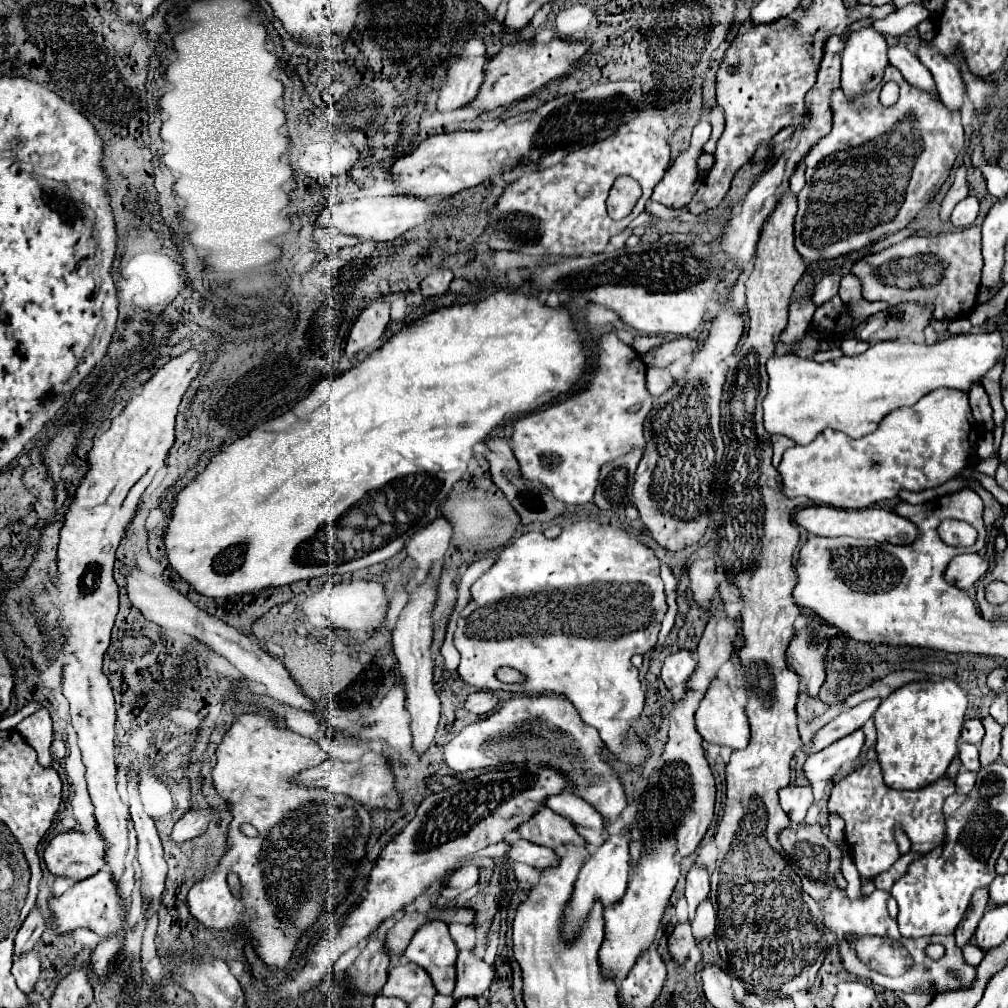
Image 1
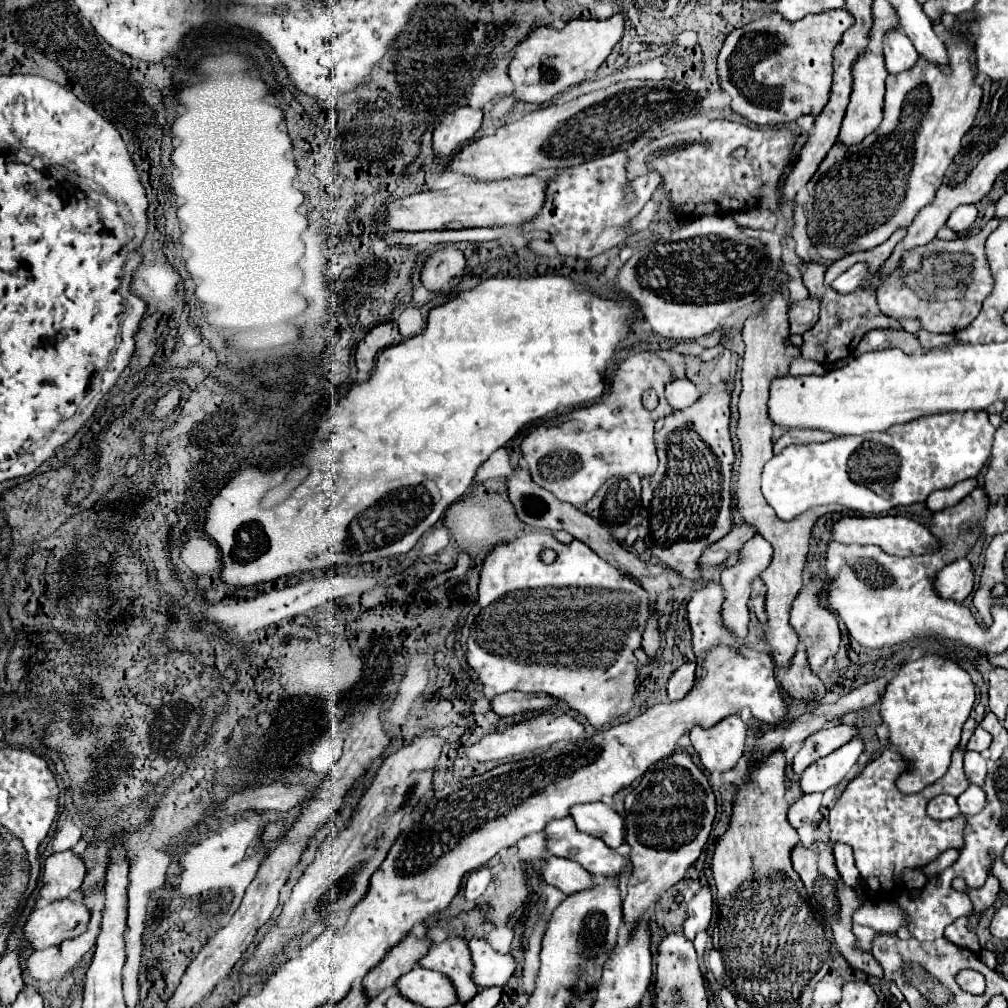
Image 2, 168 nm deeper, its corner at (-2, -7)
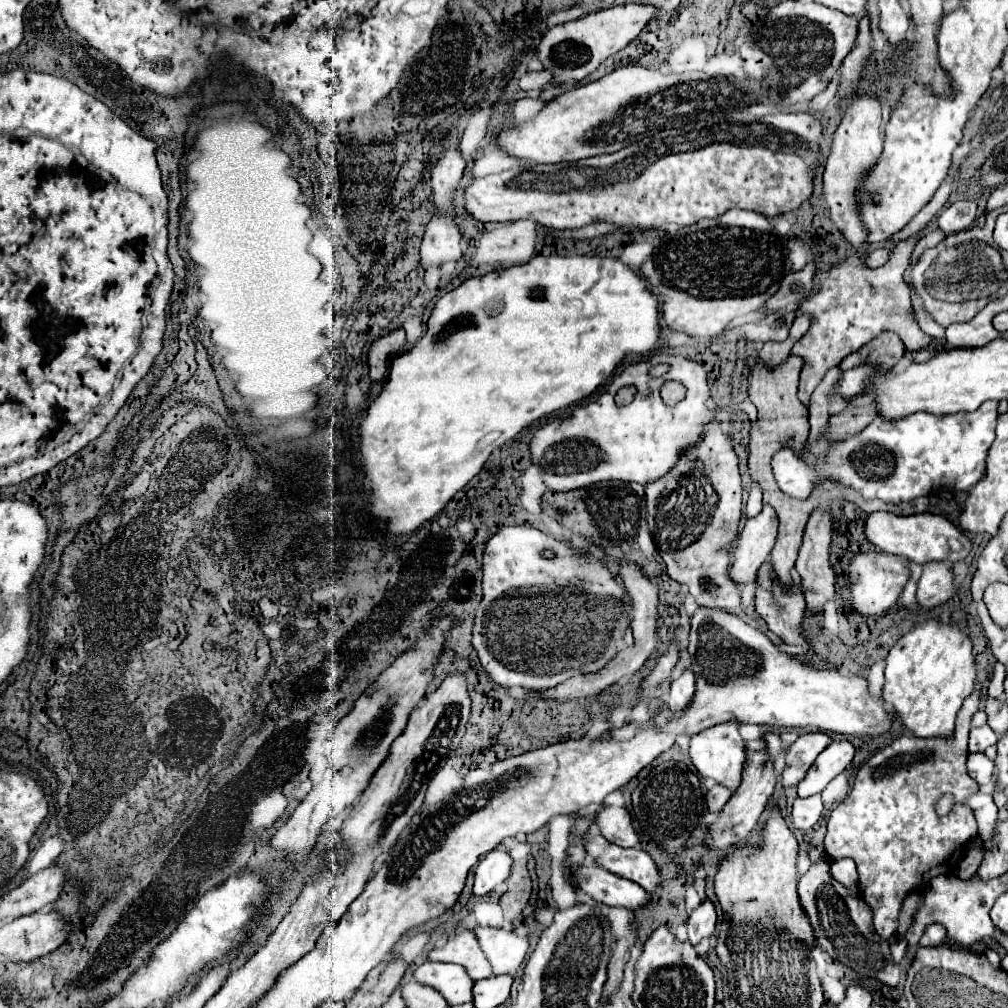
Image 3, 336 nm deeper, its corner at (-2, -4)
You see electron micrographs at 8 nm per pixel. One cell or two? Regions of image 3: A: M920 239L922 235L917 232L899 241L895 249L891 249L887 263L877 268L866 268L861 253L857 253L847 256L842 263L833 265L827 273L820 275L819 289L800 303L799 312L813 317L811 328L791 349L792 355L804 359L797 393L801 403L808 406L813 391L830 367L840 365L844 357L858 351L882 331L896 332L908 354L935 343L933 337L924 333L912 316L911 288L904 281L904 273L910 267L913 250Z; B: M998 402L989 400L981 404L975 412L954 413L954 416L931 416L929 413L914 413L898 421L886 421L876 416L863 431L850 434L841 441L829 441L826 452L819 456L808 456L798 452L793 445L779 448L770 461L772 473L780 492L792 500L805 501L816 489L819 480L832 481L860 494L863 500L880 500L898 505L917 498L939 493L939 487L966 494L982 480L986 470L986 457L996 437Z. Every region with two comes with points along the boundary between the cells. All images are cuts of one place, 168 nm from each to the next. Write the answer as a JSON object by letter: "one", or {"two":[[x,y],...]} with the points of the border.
{"A":"one","B":"one"}

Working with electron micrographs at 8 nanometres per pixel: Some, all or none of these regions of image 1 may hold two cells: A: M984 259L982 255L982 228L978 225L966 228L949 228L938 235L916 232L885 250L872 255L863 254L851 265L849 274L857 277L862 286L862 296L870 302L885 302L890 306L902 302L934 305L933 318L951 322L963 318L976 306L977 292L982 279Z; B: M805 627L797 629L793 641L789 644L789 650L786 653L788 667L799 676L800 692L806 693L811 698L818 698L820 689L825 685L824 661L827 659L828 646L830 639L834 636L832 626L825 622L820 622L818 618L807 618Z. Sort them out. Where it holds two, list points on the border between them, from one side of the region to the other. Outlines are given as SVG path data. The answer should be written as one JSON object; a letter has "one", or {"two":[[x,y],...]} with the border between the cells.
{"A":"one","B":"one"}

